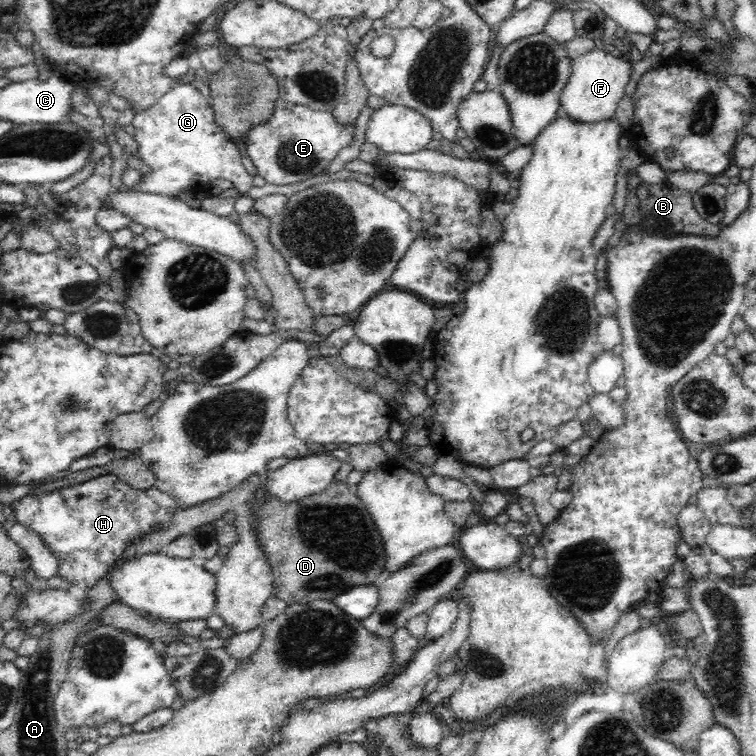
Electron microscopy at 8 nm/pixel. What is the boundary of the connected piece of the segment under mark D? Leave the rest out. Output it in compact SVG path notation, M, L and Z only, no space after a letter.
M332 481L325 491L301 498L297 501L283 501L274 497L268 496L268 493L264 492L264 484L260 484L255 490L255 496L250 500L250 507L252 510L251 522L255 527L255 536L259 539L259 548L266 557L267 563L270 564L273 572L273 594L276 597L284 600L287 604L292 604L295 601L298 603L306 604L307 601L316 599L333 600L335 596L346 592L348 586L354 586L354 584L374 584L376 582L376 570L378 568L384 568L382 572L386 571L386 557L383 550L383 540L378 532L377 526L370 516L365 504L360 500L357 493L352 491L345 481Z

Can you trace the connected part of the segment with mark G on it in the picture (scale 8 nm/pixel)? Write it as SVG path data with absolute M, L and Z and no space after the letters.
M176 81L153 105L134 110L131 124L136 128L137 156L152 168L150 176L141 176L134 186L139 194L176 198L176 192L204 190L208 188L206 182L216 178L230 180L242 195L252 188L253 176L242 165L239 146L216 124L211 103L194 84Z

